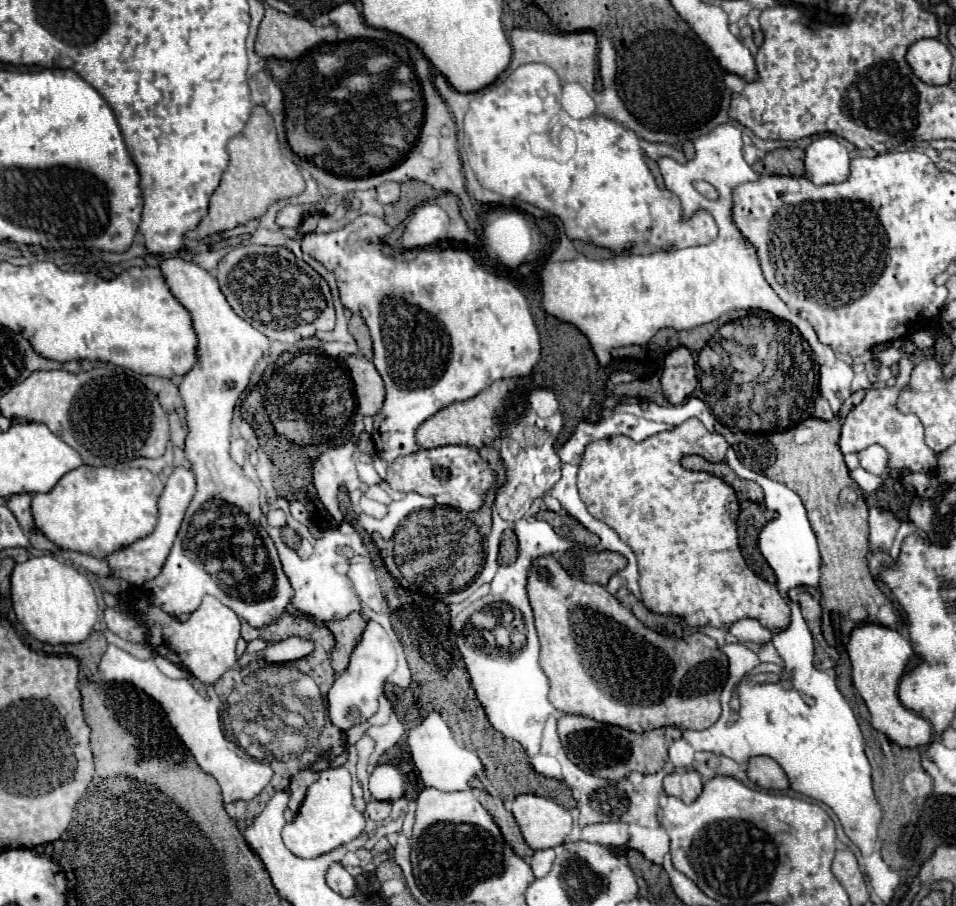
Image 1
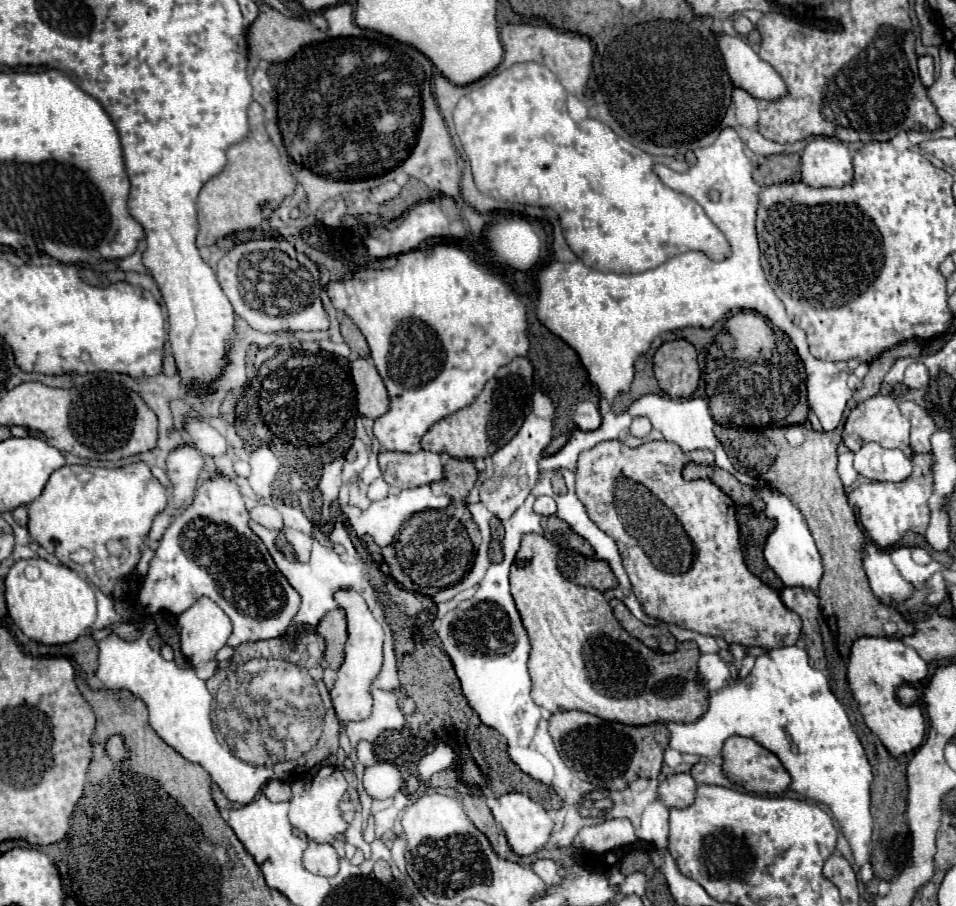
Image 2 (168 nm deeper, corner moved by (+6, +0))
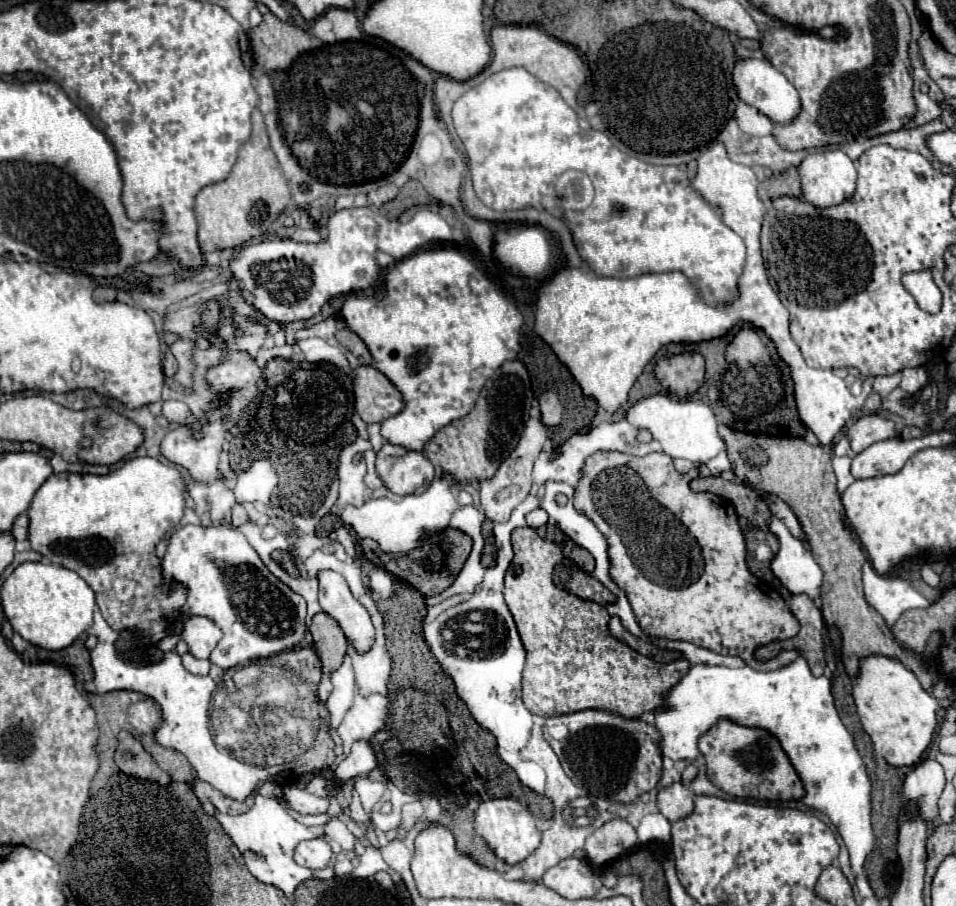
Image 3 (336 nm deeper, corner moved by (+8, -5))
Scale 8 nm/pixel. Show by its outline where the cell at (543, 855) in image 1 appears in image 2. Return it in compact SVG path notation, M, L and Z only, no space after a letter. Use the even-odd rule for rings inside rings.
M536 860L532 864L532 870L550 886L550 884L556 884L558 882L558 874L556 874L556 862L554 860Z

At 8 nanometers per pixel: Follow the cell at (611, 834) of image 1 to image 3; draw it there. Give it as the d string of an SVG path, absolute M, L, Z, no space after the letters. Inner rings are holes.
M612 819L586 839L586 857L594 865L616 859L638 843L636 829L624 819Z

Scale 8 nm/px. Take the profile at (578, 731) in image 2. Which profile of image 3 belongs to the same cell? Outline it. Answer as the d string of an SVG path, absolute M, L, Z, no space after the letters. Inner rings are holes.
M586 709L576 711L560 717L550 717L556 723L550 725L546 721L546 741L558 755L566 775L578 785L580 789L586 789L590 795L600 799L610 799L618 803L632 803L640 793L640 789L654 789L662 775L662 751L660 751L660 733L654 725L648 725L640 719L626 719L618 713L600 711L600 709Z

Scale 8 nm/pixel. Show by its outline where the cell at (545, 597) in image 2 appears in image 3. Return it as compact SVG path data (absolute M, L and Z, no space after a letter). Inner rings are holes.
M532 527L514 529L512 547L514 559L506 571L504 599L526 649L526 667L522 679L522 701L526 709L540 717L566 715L582 709L610 709L614 713L622 713L622 717L638 717L642 711L654 711L660 707L662 697L690 669L688 661L678 659L672 663L656 663L636 653L626 643L614 639L608 631L610 615L602 605L578 599L576 595L554 587L552 573L556 564L563 559L562 549L552 541L544 541Z

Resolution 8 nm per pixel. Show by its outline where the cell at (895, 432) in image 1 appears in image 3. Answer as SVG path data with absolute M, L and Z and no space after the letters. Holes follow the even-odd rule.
M866 415L848 429L848 441L854 453L864 451L872 443L894 437L894 423L884 415Z

